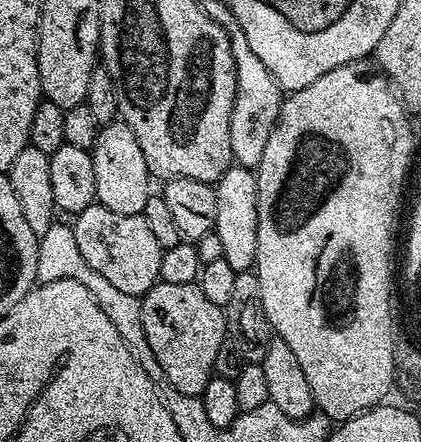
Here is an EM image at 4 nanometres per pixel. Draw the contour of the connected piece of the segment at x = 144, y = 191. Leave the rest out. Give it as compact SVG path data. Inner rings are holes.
M116 118L100 127L97 142L89 151L93 158L96 201L115 214L143 215L147 200L153 196L153 177L145 166L145 154L141 154L137 134L133 134L133 130L123 119Z

